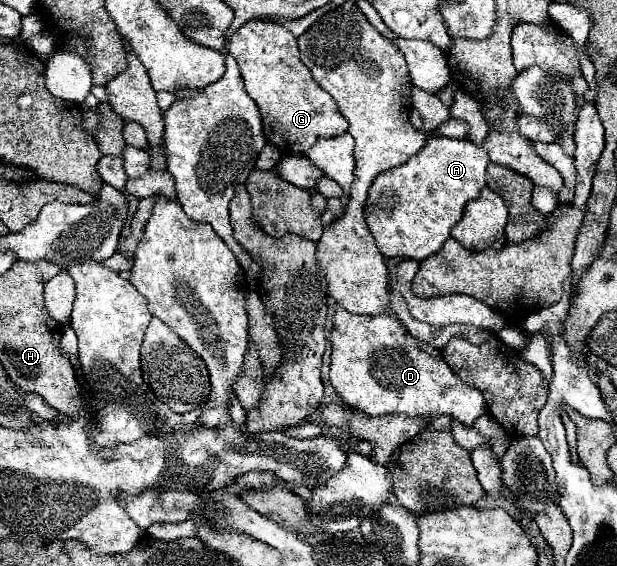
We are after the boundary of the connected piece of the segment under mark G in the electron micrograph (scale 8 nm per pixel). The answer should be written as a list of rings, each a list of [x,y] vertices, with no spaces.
[[[249,21],[247,25],[243,25],[241,29],[237,29],[233,33],[227,49],[239,63],[241,77],[245,81],[245,91],[259,105],[259,111],[263,115],[265,137],[273,145],[277,145],[283,153],[305,153],[319,137],[337,137],[347,131],[347,121],[339,113],[337,103],[333,101],[333,97],[327,95],[327,91],[323,91],[311,79],[311,71],[299,59],[297,39],[283,25],[271,23],[271,21]]]

